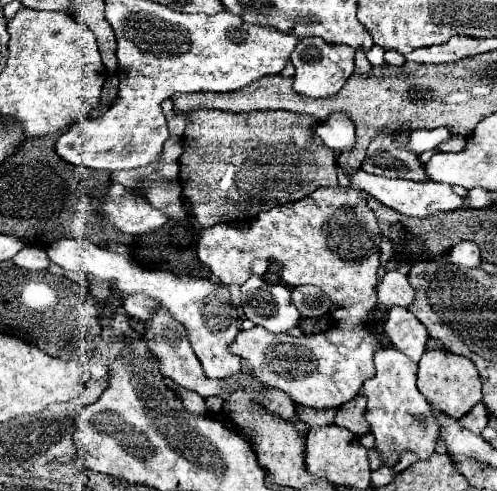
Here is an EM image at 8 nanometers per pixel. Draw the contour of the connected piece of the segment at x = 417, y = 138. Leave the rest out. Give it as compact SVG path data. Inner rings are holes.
M446 127L432 129L432 131L410 131L410 149L414 153L424 153L428 149L438 147L442 141L450 137L454 137L454 133L448 131Z

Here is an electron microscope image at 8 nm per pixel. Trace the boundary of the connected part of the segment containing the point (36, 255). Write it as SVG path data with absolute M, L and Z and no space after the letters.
M24 247L22 251L18 251L18 255L14 257L14 263L22 269L28 271L38 271L38 269L46 269L50 265L50 259L46 257L44 249L38 247Z

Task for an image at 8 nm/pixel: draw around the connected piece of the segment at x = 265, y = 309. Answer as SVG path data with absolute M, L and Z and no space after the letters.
M252 275L242 287L242 309L246 313L246 317L250 321L254 321L256 325L262 325L266 327L268 331L272 333L286 333L290 327L296 327L298 321L300 321L300 313L298 309L294 307L292 299L290 299L290 289L284 287L284 285L270 285L266 283L262 277L258 275Z

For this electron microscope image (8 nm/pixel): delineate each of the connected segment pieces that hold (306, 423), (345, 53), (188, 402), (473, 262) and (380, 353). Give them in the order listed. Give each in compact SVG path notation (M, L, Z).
M296 407L296 419L286 419L286 421L292 423L300 435L306 435L312 427L332 425L334 415L336 415L336 409L316 411L316 409L310 409L310 407Z
M320 37L302 39L296 45L290 61L296 67L294 91L312 99L324 99L336 95L346 83L346 79L354 73L354 49L350 49L348 45L328 45Z
M174 387L174 393L180 395L180 401L182 401L186 411L192 411L194 415L202 415L204 413L204 399L198 397L194 391L188 391L188 389L182 389L182 387Z
M462 241L448 251L446 259L448 259L448 263L458 265L458 267L478 267L480 251L478 251L478 245L474 245L472 241Z
M392 347L378 349L374 363L376 375L364 383L362 393L368 399L366 421L370 423L370 433L376 439L376 451L384 459L394 457L394 461L398 461L402 453L416 453L420 461L426 461L440 443L440 429L434 419L432 405L416 387L418 363Z

